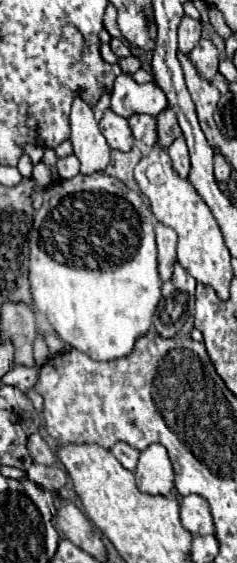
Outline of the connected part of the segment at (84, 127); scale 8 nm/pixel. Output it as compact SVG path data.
M74 98L70 128L70 142L74 146L74 156L80 160L80 174L90 176L92 172L102 172L110 164L110 146L94 120L92 108L82 98Z

